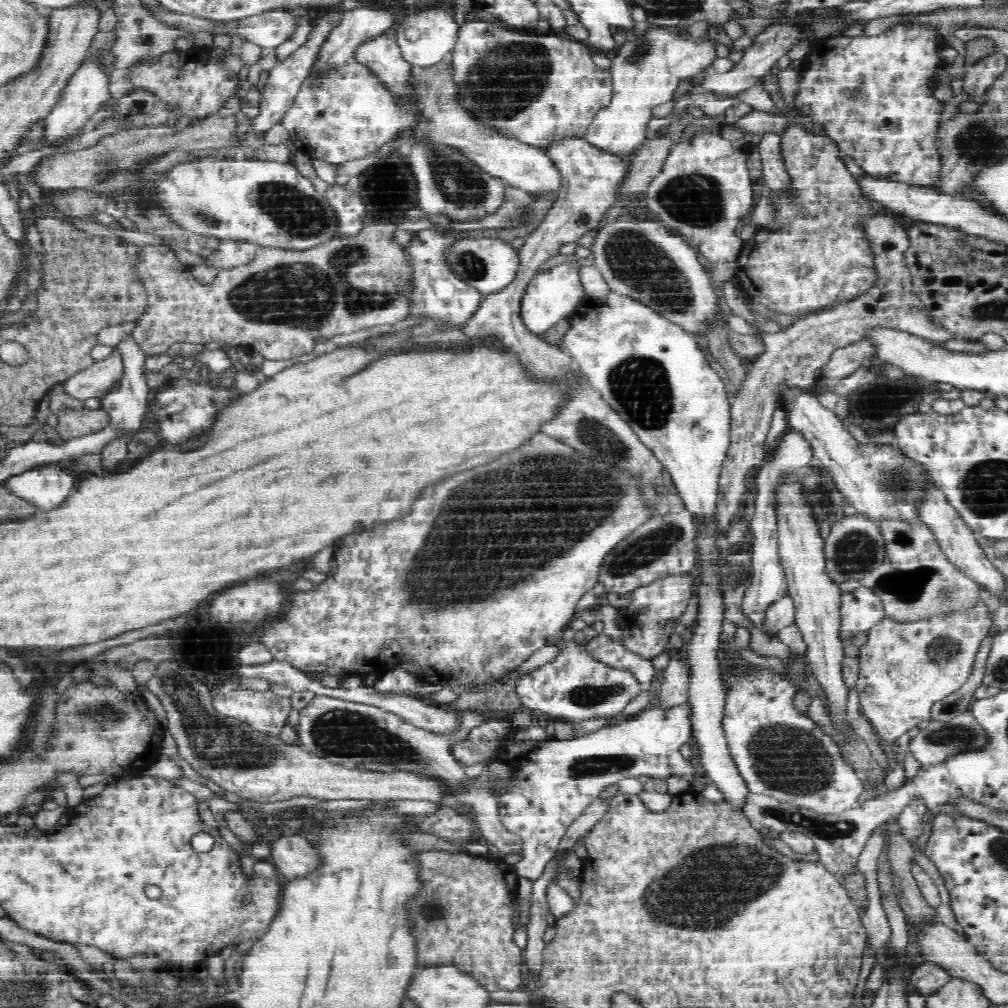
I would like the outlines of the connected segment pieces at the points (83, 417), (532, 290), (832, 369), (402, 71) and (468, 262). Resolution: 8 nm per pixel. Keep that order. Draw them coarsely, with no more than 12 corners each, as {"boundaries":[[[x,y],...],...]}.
{"boundaries":[[[103,409],[57,412],[59,440],[89,434],[109,424]],[[580,262],[533,275],[521,315],[542,335],[587,296]],[[864,338],[837,348],[816,382],[832,387],[856,372],[861,356],[875,354]],[[365,38],[353,58],[392,90],[404,91],[412,64],[396,38]],[[500,238],[464,239],[448,255],[484,295],[510,285],[519,250]]]}

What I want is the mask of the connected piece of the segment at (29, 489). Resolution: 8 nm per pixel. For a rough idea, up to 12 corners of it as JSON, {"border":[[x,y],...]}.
{"border":[[49,464],[5,483],[38,510],[72,494],[74,473]]}

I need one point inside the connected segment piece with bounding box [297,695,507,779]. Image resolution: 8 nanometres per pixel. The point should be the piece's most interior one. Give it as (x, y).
(328, 725)

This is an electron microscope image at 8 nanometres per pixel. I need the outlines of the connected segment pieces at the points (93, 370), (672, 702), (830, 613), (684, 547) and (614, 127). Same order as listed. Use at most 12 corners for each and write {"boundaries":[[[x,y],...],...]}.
{"boundaries":[[[118,344],[63,383],[80,401],[102,398],[124,371]],[[671,660],[652,705],[670,710],[688,702],[688,670]],[[802,479],[772,492],[807,667],[845,719],[840,589]],[[685,508],[647,519],[608,550],[596,572],[625,595],[696,562]],[[653,24],[611,53],[612,96],[584,134],[612,153],[644,138],[651,108],[709,73],[718,38]]]}

